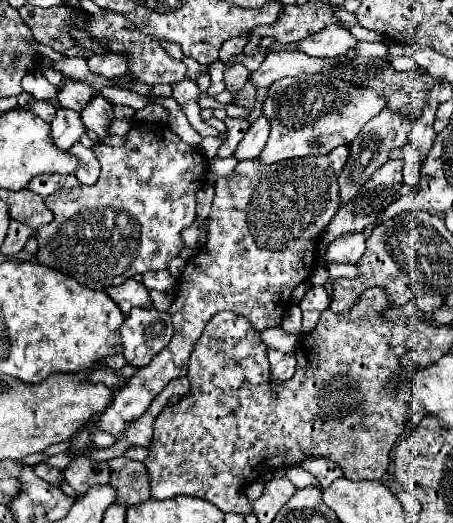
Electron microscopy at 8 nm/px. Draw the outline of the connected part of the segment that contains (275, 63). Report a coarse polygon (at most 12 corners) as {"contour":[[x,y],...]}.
{"contour":[[272,51],[250,73],[256,89],[302,73],[322,73],[340,59]]}

